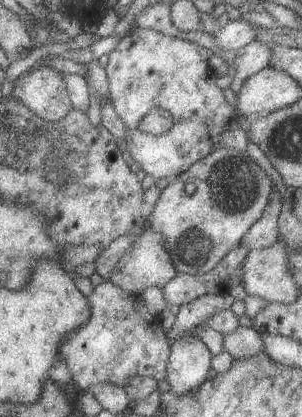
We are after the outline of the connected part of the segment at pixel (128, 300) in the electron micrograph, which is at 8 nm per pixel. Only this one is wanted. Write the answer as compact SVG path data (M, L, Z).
M103 281L95 286L87 301L91 310L89 320L69 333L60 344L62 360L65 360L72 374L73 383L86 392L91 386L105 382L125 387L131 376L149 377L156 381L166 378L171 343L167 342L166 330L161 326L160 319L149 312L140 295L125 292L112 282Z

